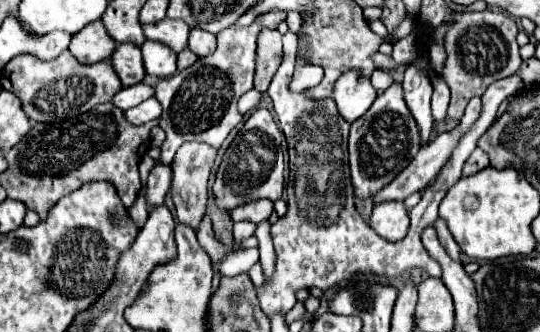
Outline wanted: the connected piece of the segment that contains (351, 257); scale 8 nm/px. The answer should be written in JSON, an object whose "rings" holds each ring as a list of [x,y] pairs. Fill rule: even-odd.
{"rings":[[[287,31],[282,36],[282,43],[285,55],[269,85],[269,97],[273,99],[279,127],[285,133],[289,145],[291,175],[287,183],[287,213],[277,223],[271,225],[271,237],[277,251],[277,269],[273,281],[271,283],[265,281],[263,287],[257,289],[261,309],[267,315],[273,311],[287,313],[295,305],[297,301],[295,293],[299,289],[311,289],[311,287],[317,287],[321,291],[339,289],[359,273],[373,273],[391,281],[395,277],[401,277],[409,269],[421,269],[431,277],[441,277],[439,263],[435,263],[429,257],[429,253],[421,243],[421,231],[429,223],[435,223],[437,207],[445,197],[447,187],[455,185],[457,179],[461,177],[463,163],[477,147],[477,139],[495,121],[499,105],[509,95],[517,93],[519,85],[523,83],[521,75],[515,73],[487,87],[487,91],[483,93],[483,111],[479,121],[461,139],[459,147],[453,151],[447,165],[439,171],[437,179],[423,191],[421,201],[411,209],[409,233],[405,235],[405,239],[397,243],[389,243],[381,239],[355,209],[355,193],[351,187],[351,171],[347,163],[349,123],[343,121],[333,99],[313,101],[307,99],[303,93],[295,93],[295,95],[289,93],[289,81],[292,79],[295,67],[297,35],[293,31]]]}

